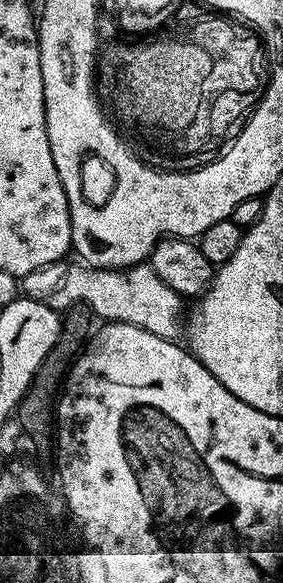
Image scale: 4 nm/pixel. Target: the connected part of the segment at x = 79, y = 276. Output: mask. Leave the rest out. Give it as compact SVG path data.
M146 262L135 267L124 267L121 271L78 266L64 273L59 288L49 296L49 302L56 311L63 313L76 305L82 305L103 323L128 323L149 329L149 333L157 333L157 337L173 340L180 338L185 327L184 296L169 289L169 285L165 285L165 281L161 281L161 277L157 277L157 273L153 273Z

